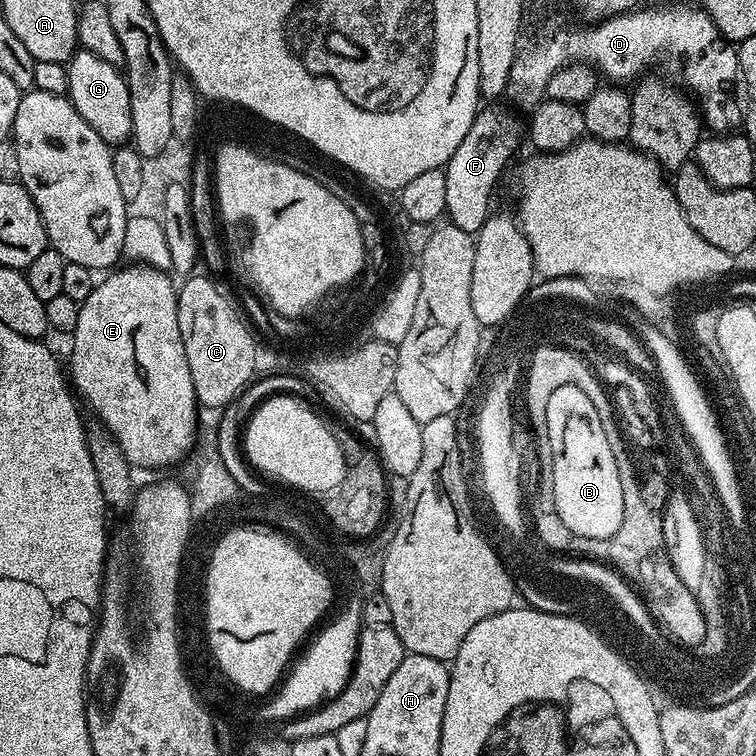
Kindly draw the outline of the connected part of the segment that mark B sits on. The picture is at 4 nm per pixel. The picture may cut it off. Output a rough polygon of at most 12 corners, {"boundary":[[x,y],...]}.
{"boundary":[[576,388],[548,405],[551,504],[582,538],[618,534],[624,491]]}

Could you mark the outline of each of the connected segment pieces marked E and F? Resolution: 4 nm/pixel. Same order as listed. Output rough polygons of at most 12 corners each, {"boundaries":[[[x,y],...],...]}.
{"boundaries":[[[143,262],[80,305],[70,384],[133,469],[191,450],[178,288]],[[511,107],[477,111],[444,167],[449,223],[472,235],[526,134]]]}

